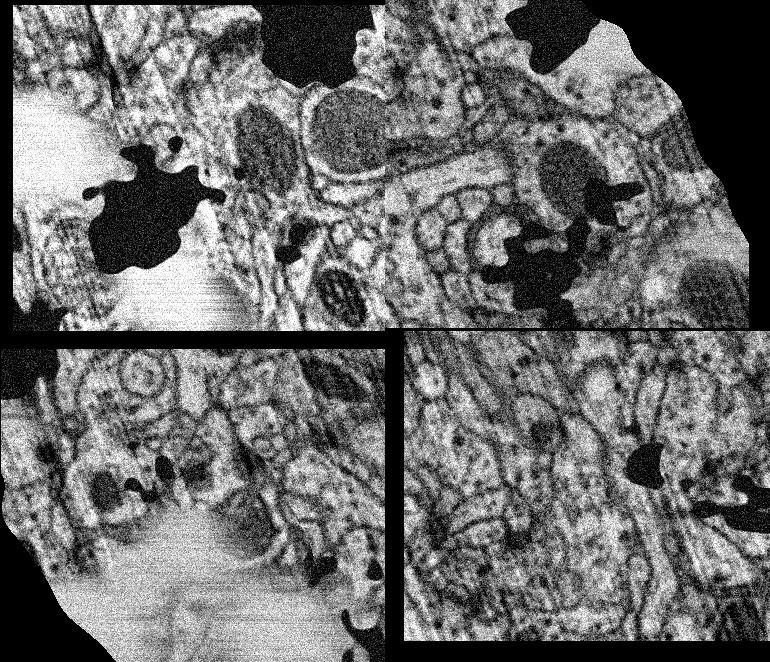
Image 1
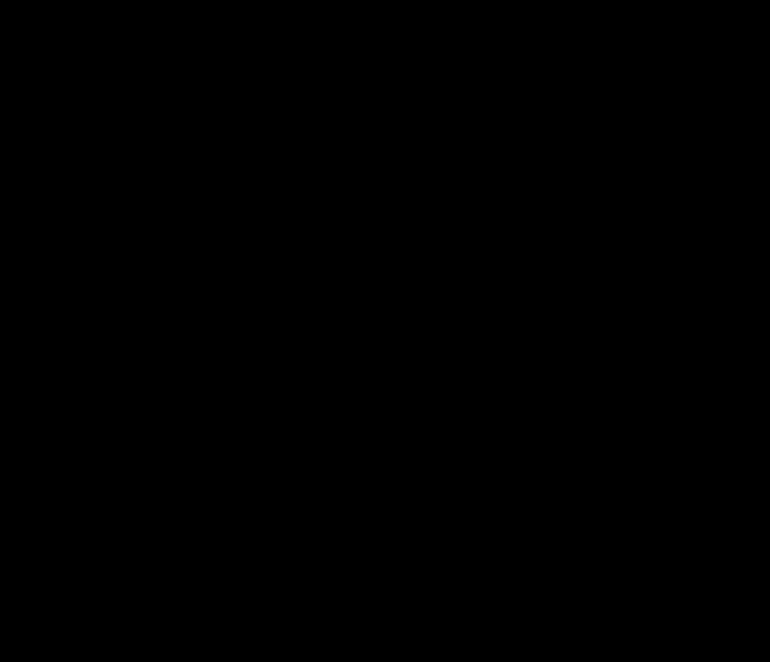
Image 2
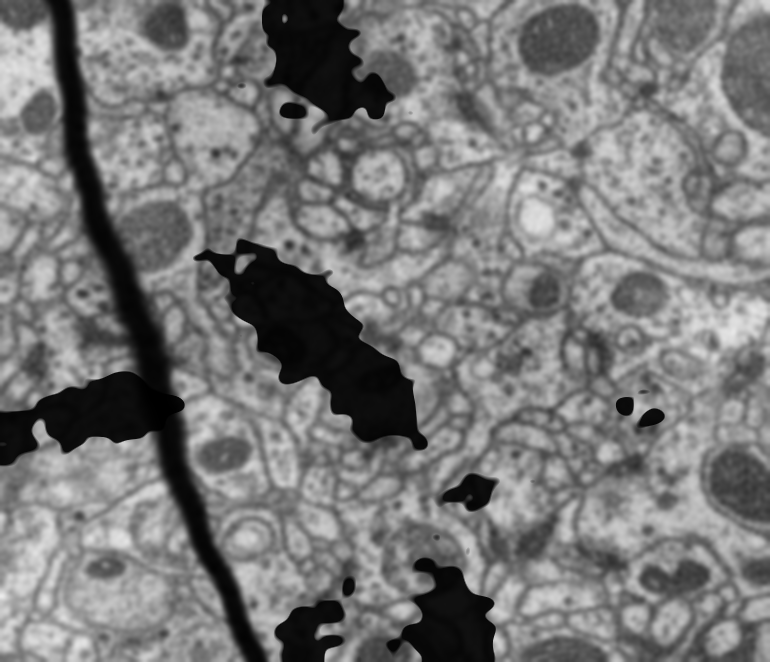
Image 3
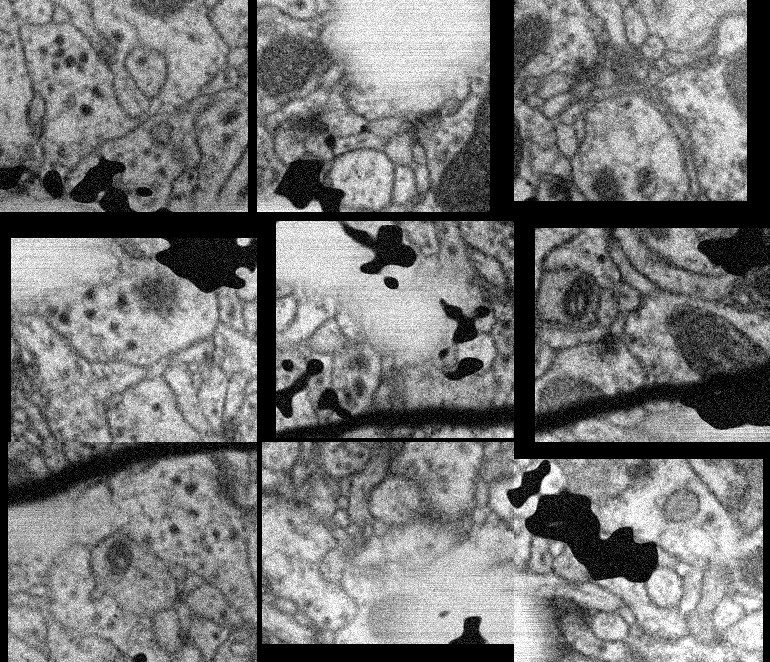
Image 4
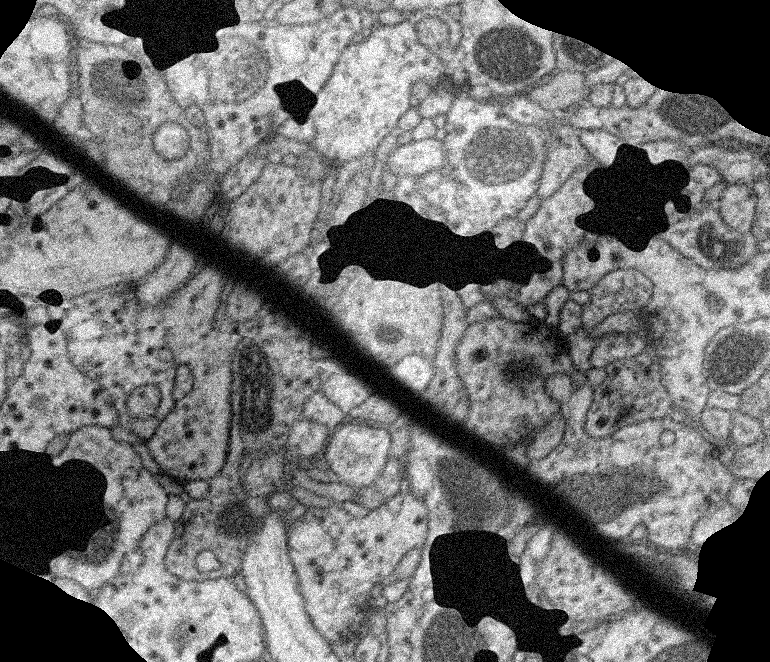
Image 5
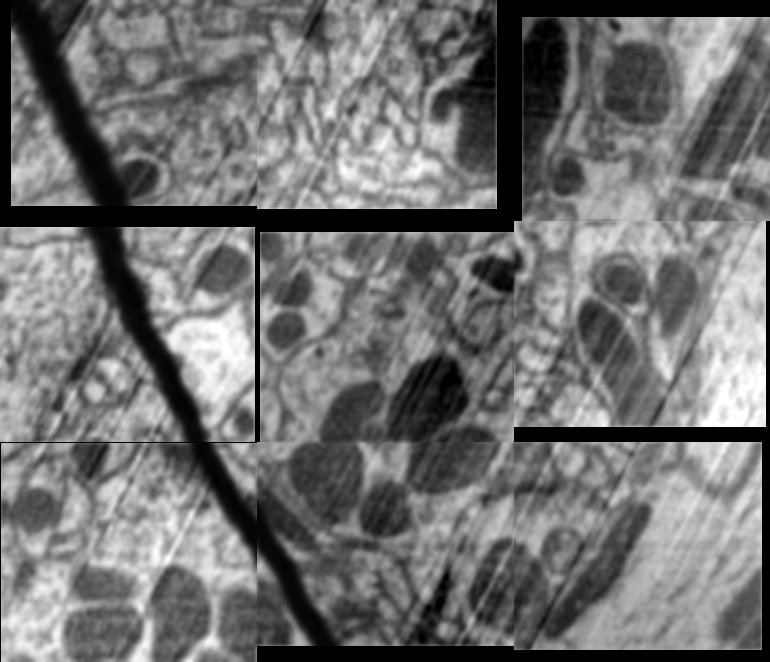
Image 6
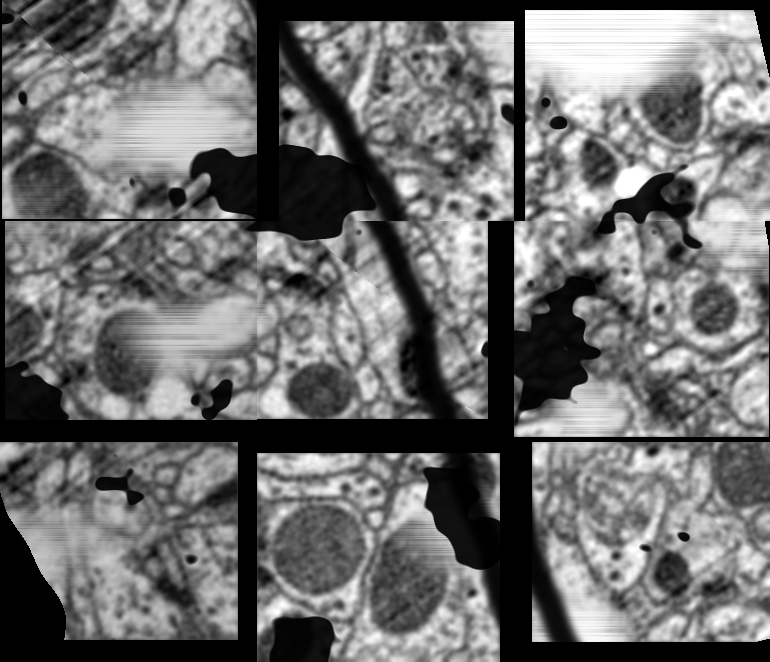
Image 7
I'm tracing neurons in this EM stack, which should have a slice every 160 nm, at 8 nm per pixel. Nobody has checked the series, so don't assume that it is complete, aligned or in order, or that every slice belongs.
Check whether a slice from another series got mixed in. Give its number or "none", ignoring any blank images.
6

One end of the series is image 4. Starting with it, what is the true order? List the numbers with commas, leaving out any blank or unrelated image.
4, 5, 3, 1, 7

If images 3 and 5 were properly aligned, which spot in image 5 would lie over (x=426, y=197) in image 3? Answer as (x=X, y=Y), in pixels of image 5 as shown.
(x=412, y=452)

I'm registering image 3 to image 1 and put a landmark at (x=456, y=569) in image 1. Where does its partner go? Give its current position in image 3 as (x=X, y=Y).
(x=595, y=452)

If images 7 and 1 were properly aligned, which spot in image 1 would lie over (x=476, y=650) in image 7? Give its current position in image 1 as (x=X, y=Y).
(x=173, y=98)

